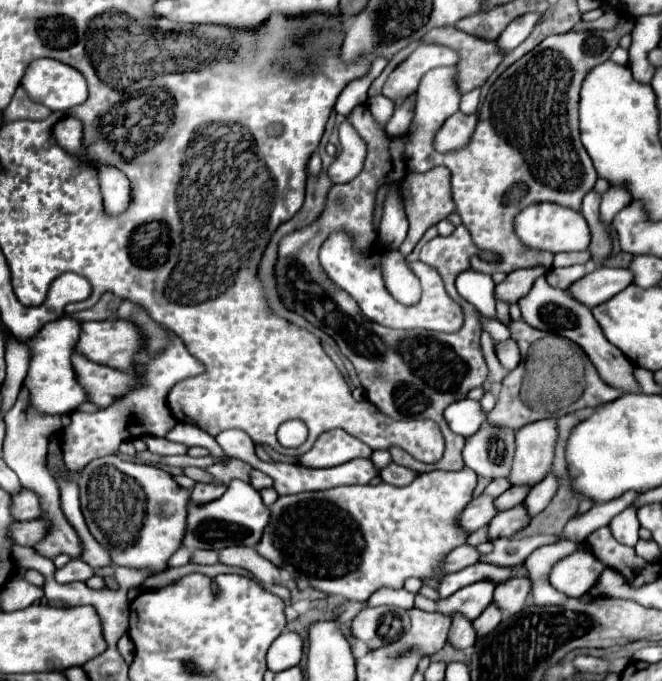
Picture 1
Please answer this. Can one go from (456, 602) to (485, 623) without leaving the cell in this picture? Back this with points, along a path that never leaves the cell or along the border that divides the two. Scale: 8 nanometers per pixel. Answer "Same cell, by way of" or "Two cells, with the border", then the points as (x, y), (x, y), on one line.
Two cells, with the border (473, 621), (493, 601)

